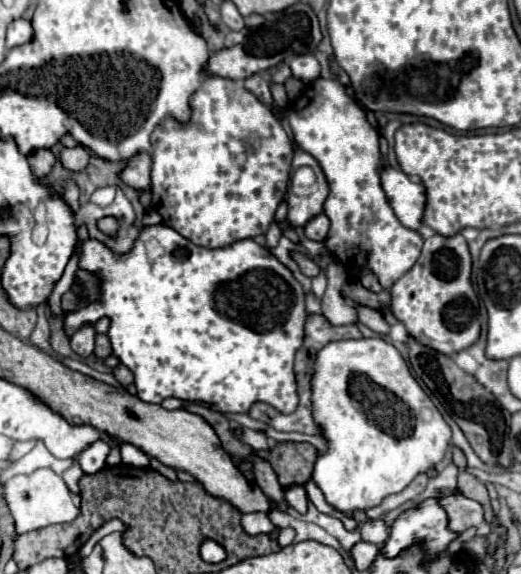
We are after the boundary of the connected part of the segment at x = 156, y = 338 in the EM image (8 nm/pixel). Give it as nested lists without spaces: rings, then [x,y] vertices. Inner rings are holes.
[[[160,224],[142,228],[134,248],[124,256],[114,256],[104,244],[86,240],[80,254],[80,266],[100,272],[104,288],[102,302],[92,302],[66,314],[64,328],[68,334],[74,334],[84,322],[98,322],[102,316],[108,316],[112,320],[108,338],[114,354],[134,372],[138,398],[144,402],[160,404],[164,398],[200,400],[222,414],[248,412],[254,402],[266,402],[282,414],[290,414],[298,406],[292,364],[304,338],[304,290],[268,248],[262,248],[254,240],[238,240],[226,248],[210,250],[192,244],[170,226]]]

